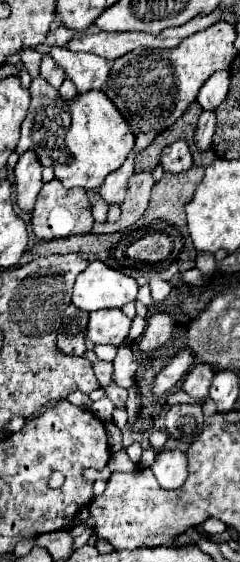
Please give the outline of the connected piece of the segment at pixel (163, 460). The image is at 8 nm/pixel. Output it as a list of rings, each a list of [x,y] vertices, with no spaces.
[[[178,449],[172,451],[158,451],[154,463],[150,465],[150,471],[154,471],[158,483],[164,489],[178,489],[186,481],[188,469],[186,469],[186,455]]]

